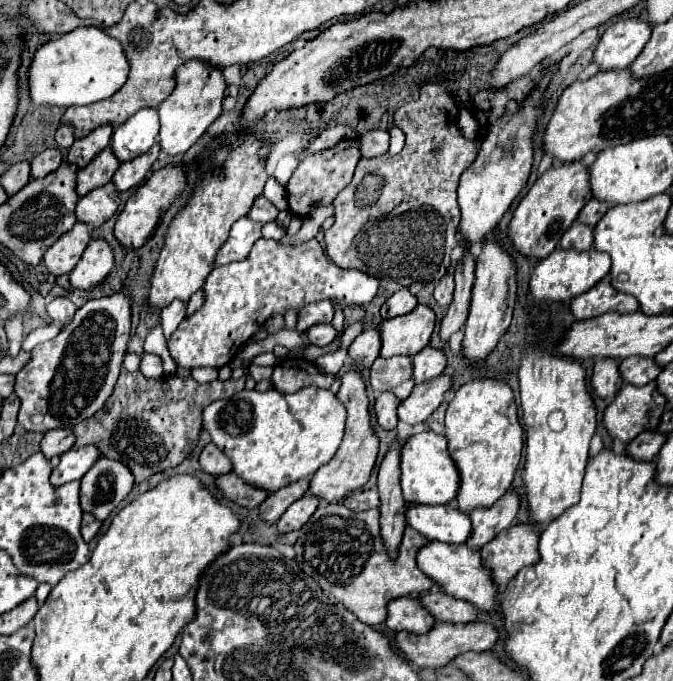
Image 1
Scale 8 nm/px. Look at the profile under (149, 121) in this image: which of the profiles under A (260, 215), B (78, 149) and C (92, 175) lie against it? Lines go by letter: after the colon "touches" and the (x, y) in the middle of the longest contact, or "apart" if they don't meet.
A: apart
B: touches (111, 137)
C: touches (114, 155)

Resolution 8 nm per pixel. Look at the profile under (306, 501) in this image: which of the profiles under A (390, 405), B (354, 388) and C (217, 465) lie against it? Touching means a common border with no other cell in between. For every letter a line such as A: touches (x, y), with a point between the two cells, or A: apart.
A: apart
B: touches (314, 495)
C: apart

